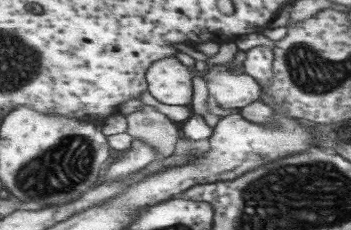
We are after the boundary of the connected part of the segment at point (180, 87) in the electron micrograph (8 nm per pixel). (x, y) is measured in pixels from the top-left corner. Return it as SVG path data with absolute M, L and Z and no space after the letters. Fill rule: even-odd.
M177 56L152 63L148 69L148 91L167 105L196 104L194 79L197 72L187 67Z

